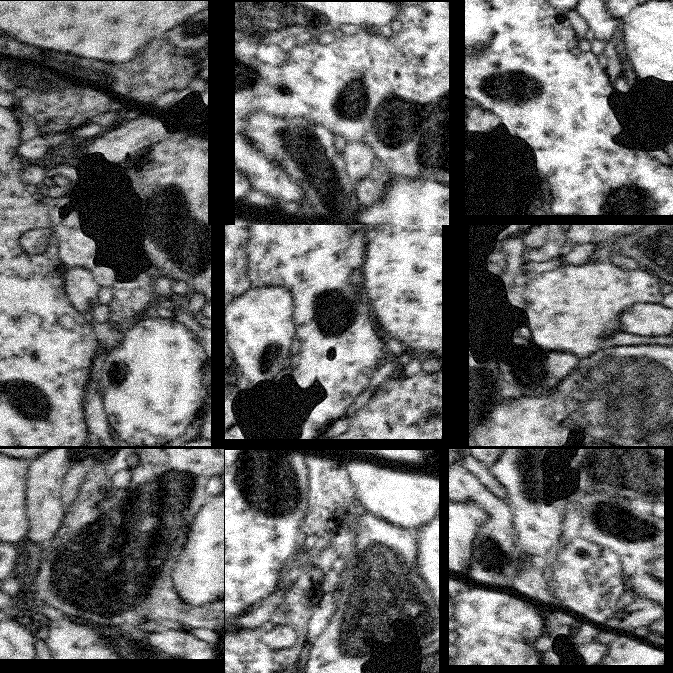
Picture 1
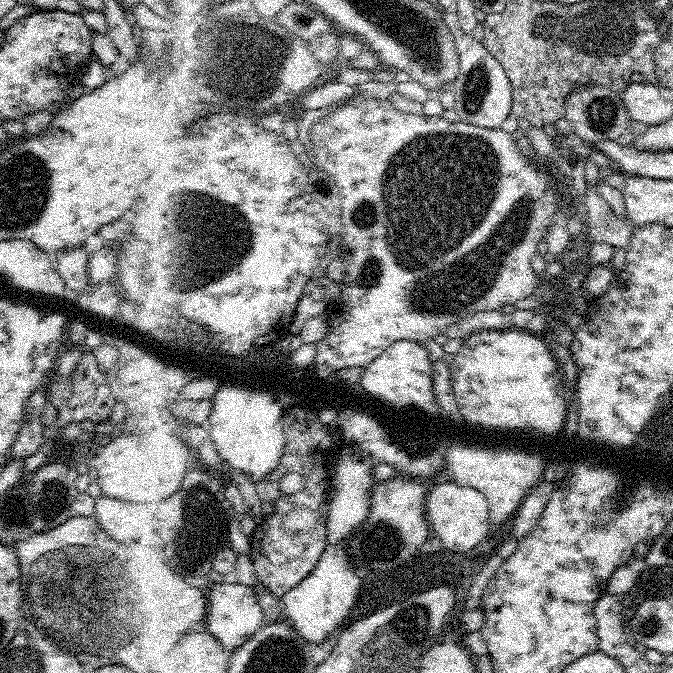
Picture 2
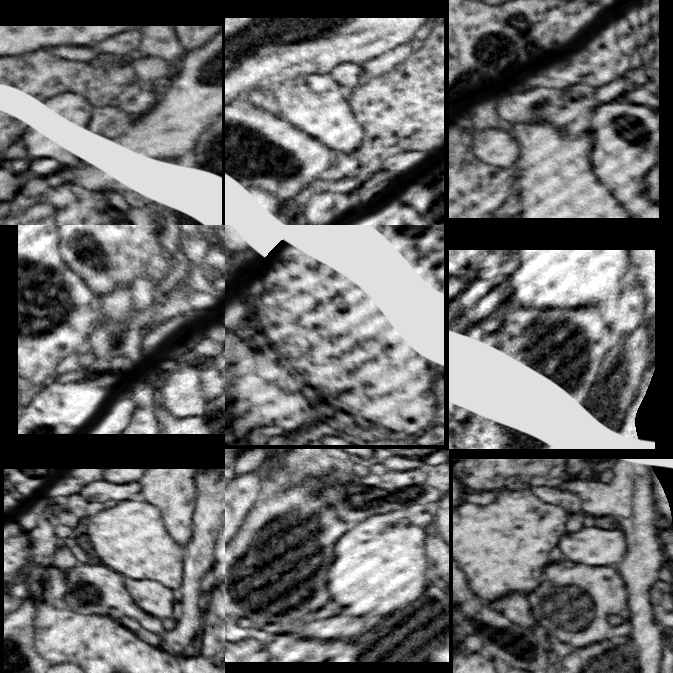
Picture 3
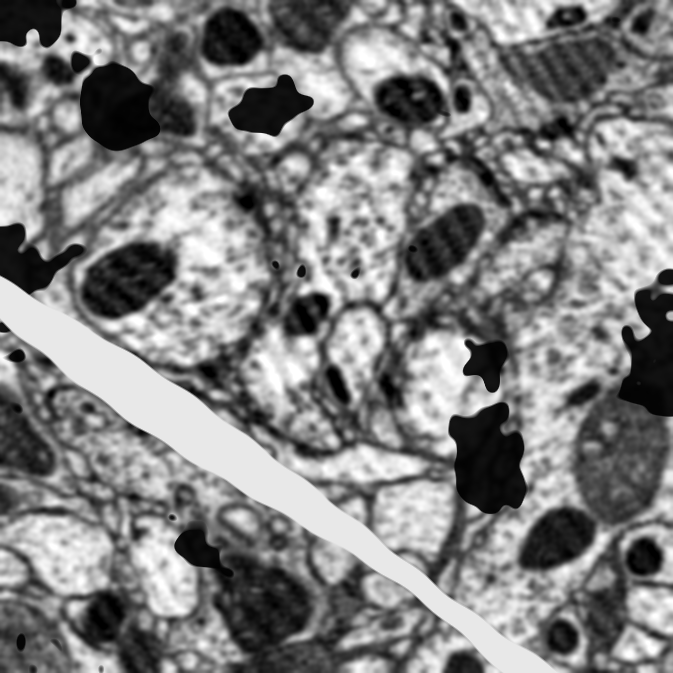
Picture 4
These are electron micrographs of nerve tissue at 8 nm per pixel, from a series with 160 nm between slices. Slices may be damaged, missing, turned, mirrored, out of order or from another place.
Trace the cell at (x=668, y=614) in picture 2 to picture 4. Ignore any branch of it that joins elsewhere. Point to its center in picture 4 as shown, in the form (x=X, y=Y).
(x=636, y=645)

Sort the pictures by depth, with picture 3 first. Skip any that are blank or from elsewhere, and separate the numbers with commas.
3, 1, 4, 2

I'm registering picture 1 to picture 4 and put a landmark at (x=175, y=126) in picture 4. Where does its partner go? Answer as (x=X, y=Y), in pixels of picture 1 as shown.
(x=254, y=144)

